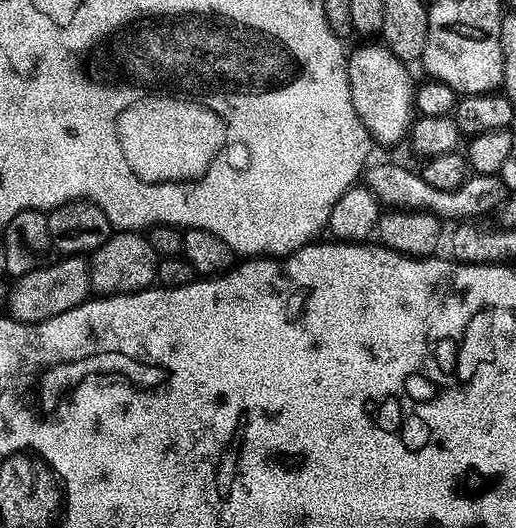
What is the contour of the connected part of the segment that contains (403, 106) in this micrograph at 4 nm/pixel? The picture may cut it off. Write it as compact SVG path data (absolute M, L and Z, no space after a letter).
M366 41L363 47L358 47L355 51L349 52L346 60L348 69L348 85L352 93L352 109L356 109L356 117L364 125L364 129L370 134L371 140L378 143L398 143L407 138L412 116L415 114L415 84L410 84L411 69L405 62L399 60L395 53L389 51L382 41Z

